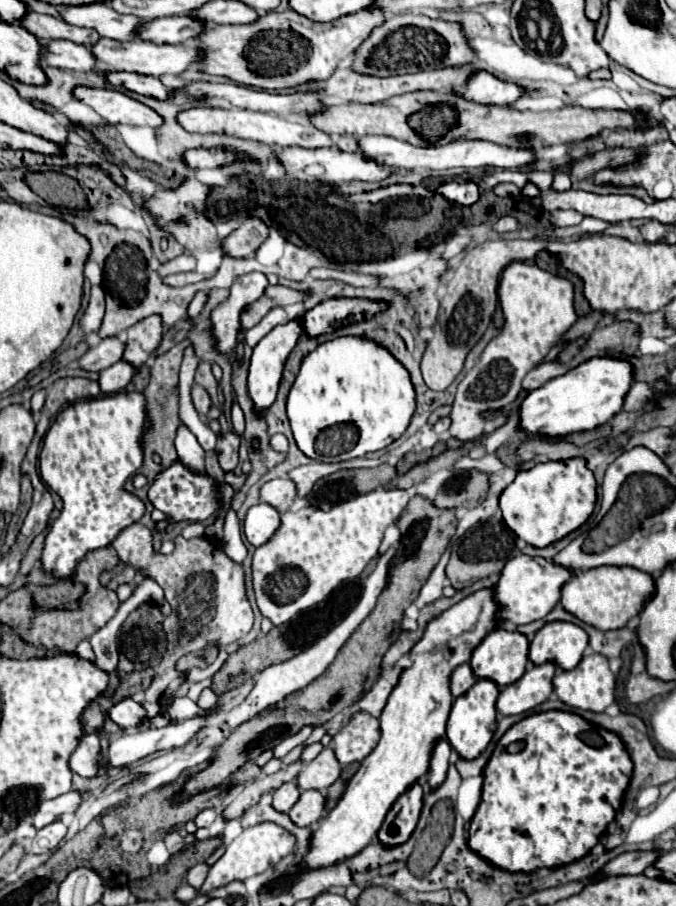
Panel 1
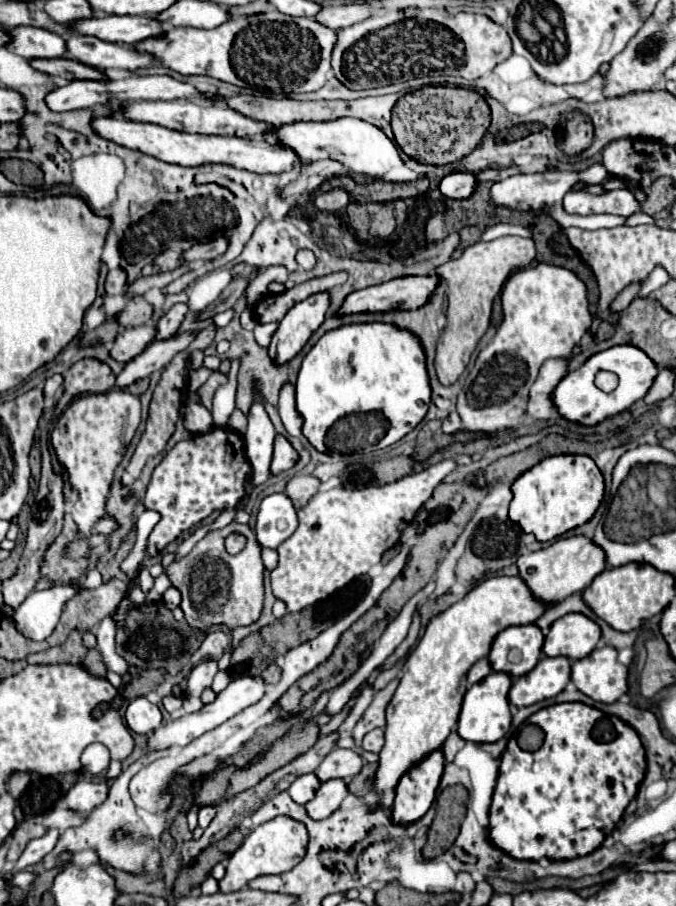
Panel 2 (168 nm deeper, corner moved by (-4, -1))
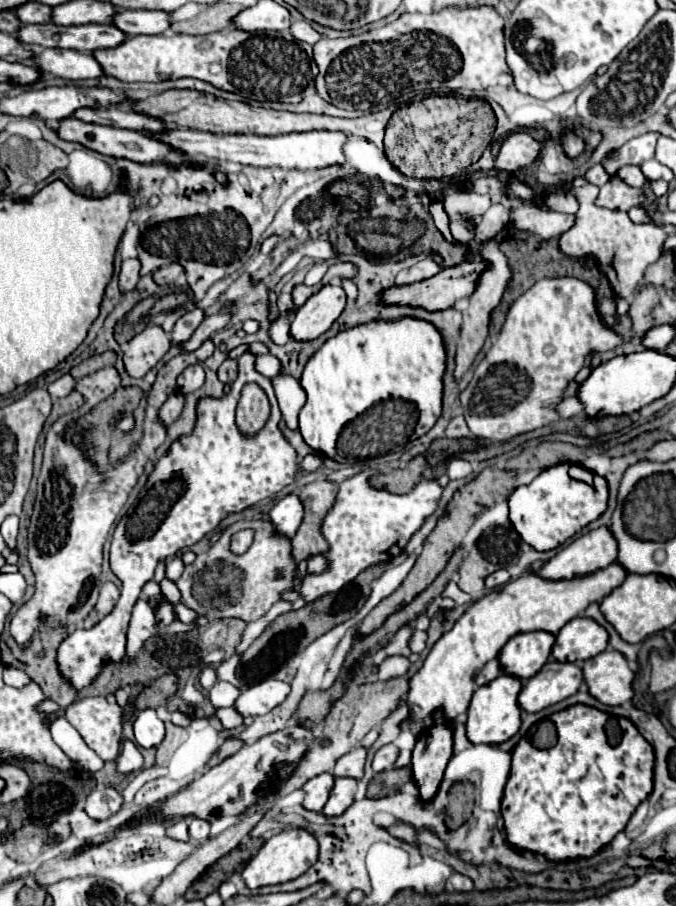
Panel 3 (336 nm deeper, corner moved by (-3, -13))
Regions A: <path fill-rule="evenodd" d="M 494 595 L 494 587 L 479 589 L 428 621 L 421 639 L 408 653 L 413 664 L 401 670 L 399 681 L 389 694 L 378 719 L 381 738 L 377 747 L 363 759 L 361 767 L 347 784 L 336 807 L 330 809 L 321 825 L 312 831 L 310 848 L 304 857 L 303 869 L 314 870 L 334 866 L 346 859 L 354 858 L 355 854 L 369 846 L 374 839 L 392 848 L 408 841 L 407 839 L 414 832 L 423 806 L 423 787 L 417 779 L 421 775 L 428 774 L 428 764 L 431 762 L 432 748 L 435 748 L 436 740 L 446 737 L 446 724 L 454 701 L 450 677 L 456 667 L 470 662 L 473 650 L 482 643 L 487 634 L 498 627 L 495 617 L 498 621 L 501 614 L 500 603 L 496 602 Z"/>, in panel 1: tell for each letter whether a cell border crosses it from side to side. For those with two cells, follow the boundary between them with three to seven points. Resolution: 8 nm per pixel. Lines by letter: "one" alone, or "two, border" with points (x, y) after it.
A: two, border (416, 782), (413, 782), (394, 801), (382, 820), (377, 831), (377, 838)

